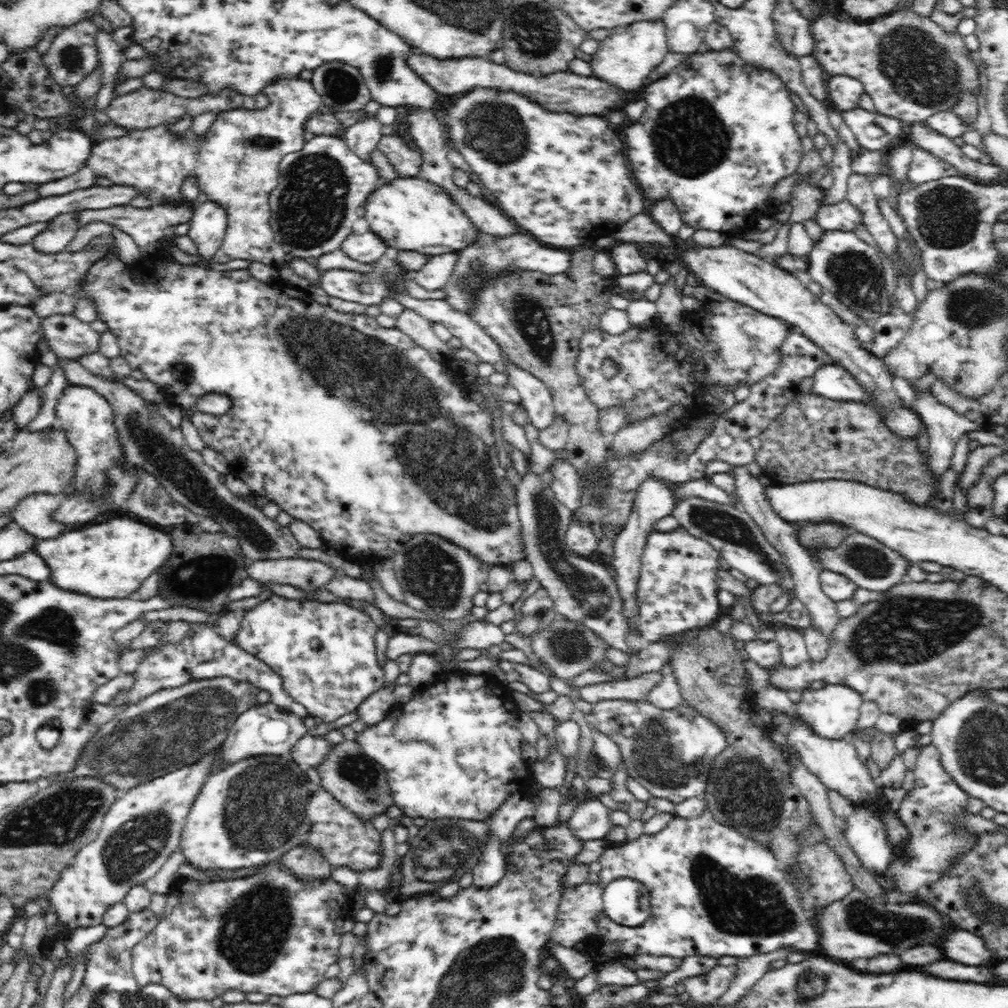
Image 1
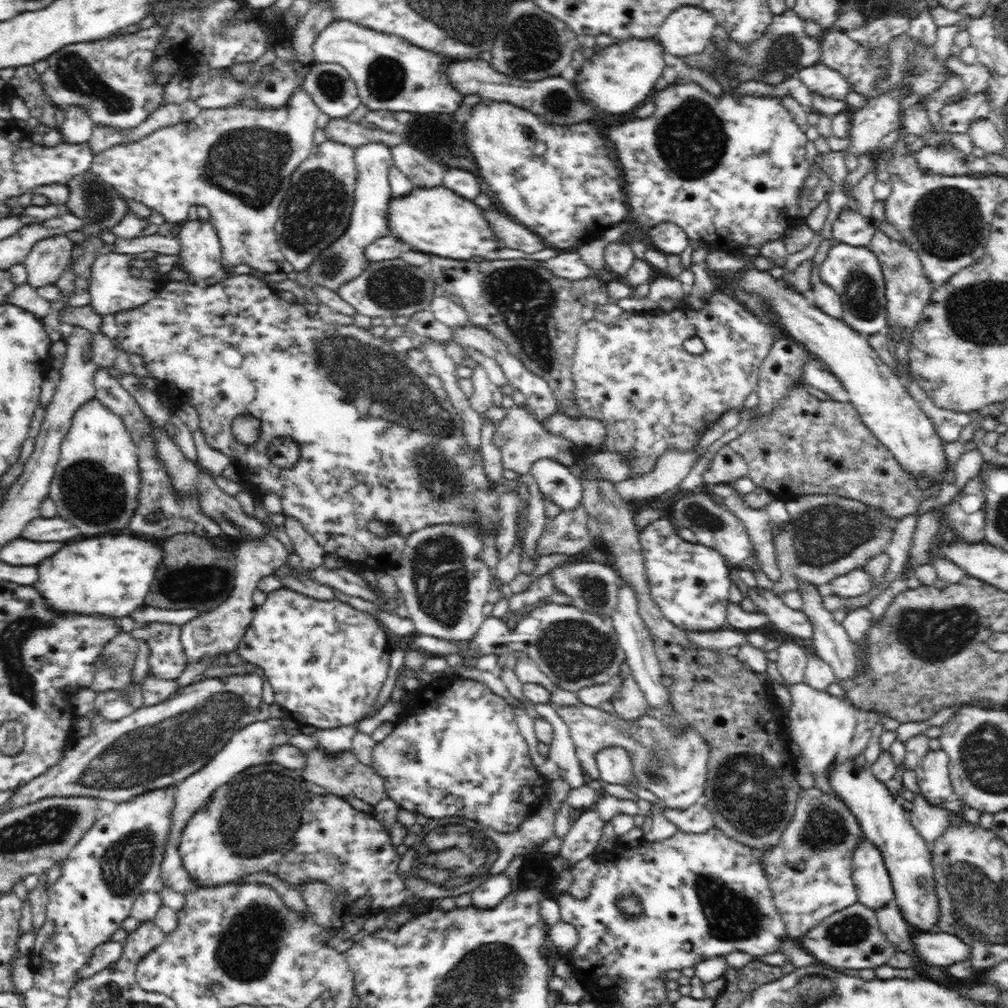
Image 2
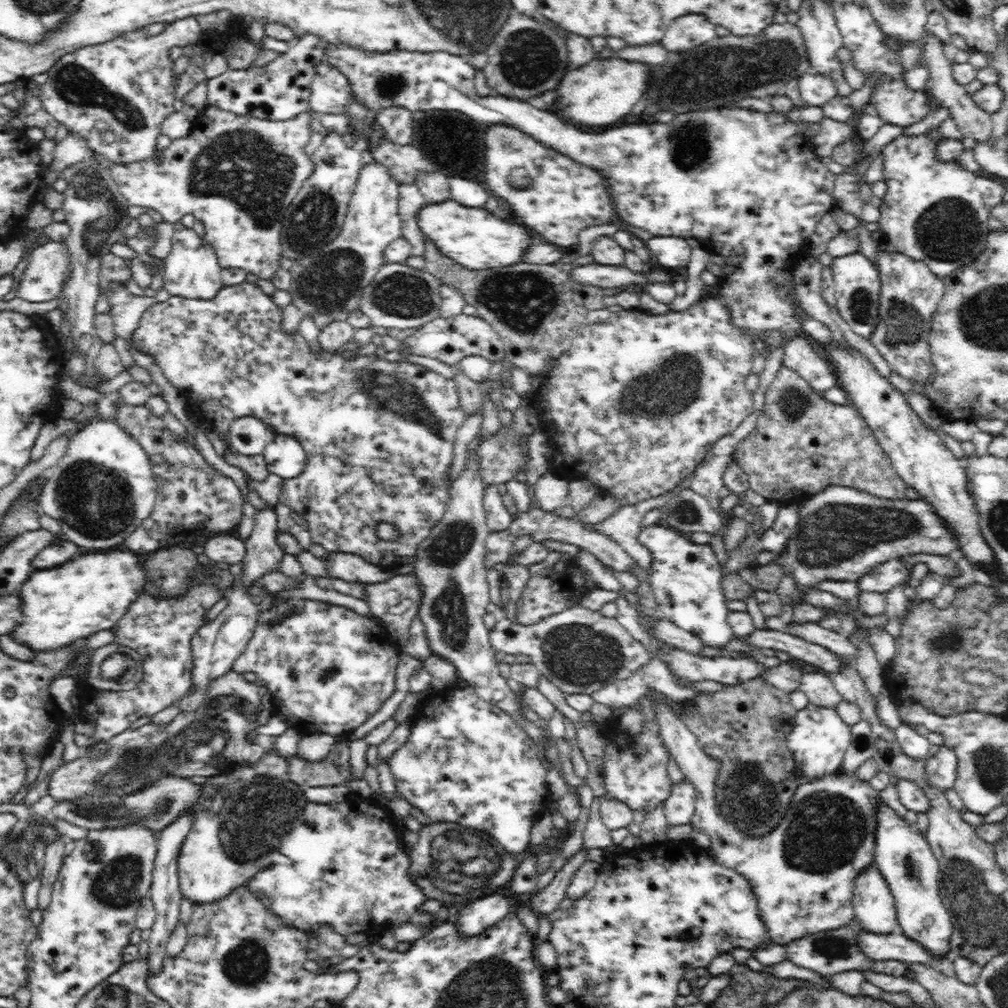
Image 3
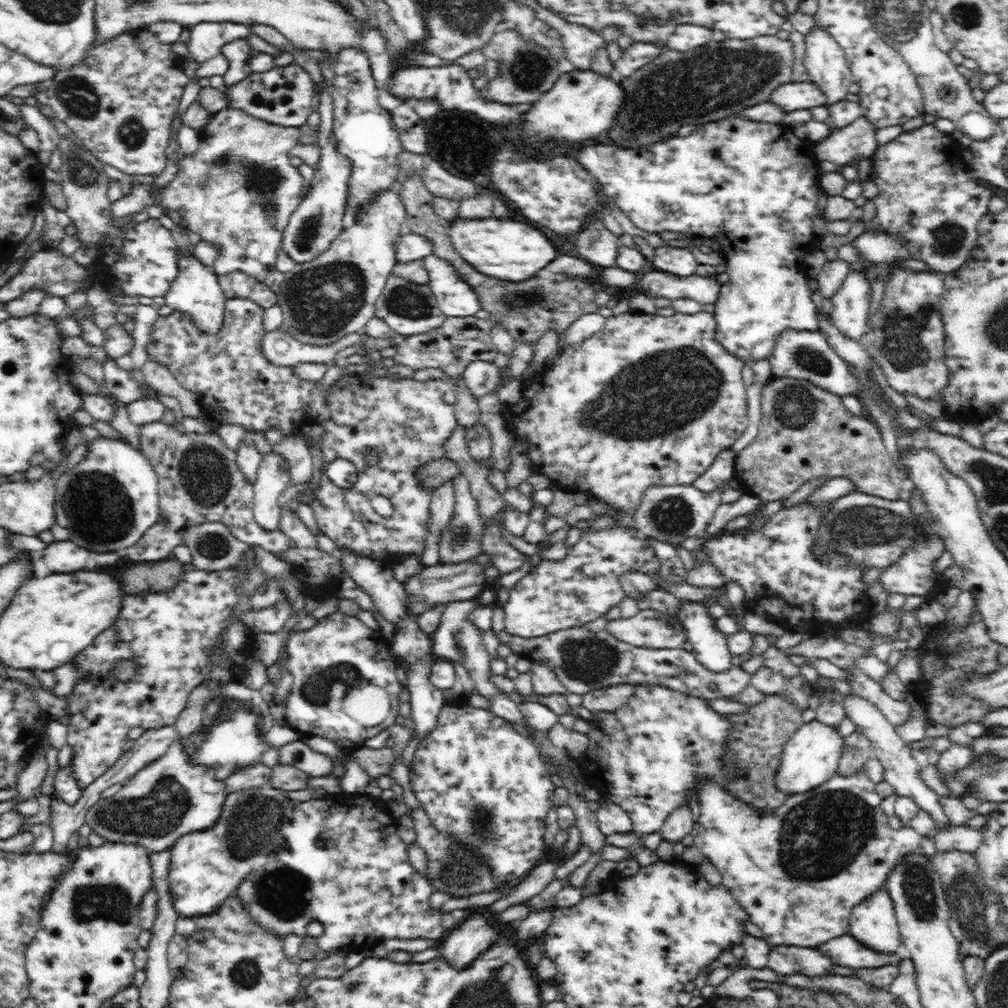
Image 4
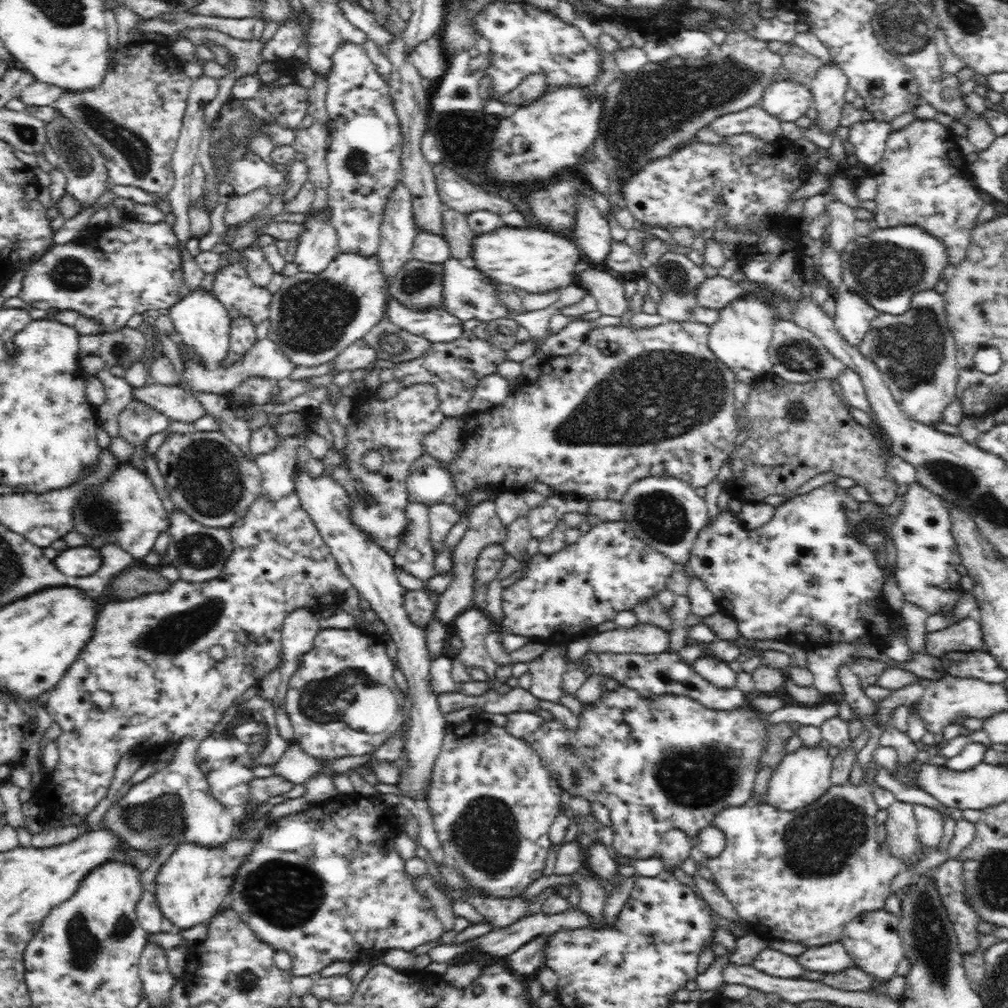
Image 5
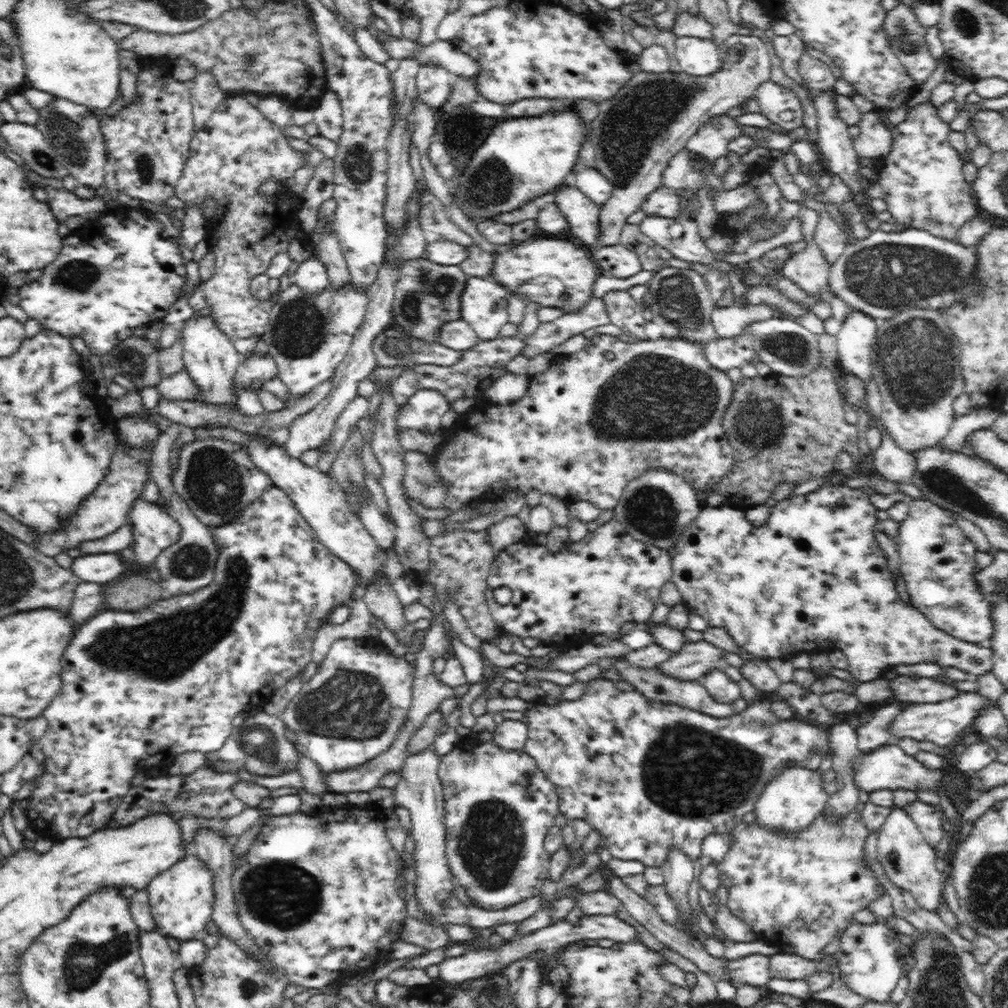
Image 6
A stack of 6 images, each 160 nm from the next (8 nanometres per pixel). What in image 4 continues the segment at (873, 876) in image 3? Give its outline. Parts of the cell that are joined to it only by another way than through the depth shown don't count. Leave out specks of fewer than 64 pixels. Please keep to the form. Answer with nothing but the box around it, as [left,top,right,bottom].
[849,887,901,954]

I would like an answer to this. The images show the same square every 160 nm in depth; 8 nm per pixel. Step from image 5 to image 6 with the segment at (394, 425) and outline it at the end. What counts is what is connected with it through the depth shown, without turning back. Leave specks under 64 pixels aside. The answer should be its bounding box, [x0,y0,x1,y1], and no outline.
[396,390,450,432]

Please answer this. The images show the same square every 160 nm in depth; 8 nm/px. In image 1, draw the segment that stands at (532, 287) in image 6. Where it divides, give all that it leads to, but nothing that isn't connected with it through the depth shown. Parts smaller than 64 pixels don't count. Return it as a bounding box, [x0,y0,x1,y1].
[362,176,480,256]

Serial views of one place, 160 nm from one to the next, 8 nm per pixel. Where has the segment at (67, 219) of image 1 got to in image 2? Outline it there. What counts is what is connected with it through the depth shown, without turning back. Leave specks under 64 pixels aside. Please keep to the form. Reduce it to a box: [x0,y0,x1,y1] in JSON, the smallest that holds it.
[24,236,74,290]

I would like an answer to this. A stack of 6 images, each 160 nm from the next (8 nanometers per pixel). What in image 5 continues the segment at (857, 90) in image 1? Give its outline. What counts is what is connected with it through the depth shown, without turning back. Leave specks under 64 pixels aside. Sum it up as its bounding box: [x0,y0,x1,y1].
[760,78,815,122]

